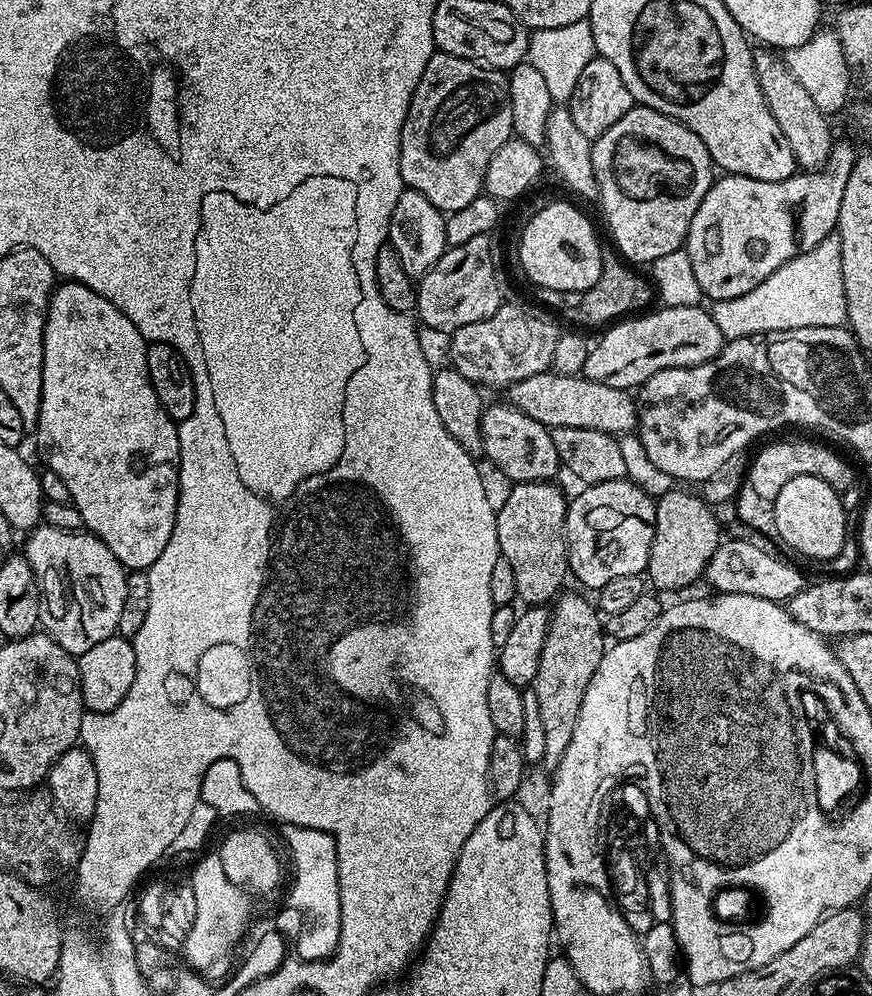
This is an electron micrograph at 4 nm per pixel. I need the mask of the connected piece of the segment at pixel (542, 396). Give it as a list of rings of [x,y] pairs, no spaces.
[[[549,370],[508,385],[506,393],[507,403],[522,410],[522,414],[530,414],[534,422],[542,422],[549,430],[562,426],[582,426],[586,430],[602,430],[620,438],[623,432],[631,428],[633,431],[638,424],[637,401],[633,397],[631,400],[628,397],[631,395],[625,389],[587,380],[582,374],[563,376]]]

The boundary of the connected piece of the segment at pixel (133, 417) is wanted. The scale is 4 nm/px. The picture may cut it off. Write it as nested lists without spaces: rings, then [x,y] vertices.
[[[60,282],[52,290],[48,299],[48,313],[44,319],[44,353],[42,354],[42,410],[38,418],[38,426],[34,433],[36,444],[40,447],[40,456],[45,460],[47,471],[58,474],[62,482],[66,482],[66,490],[70,490],[71,504],[82,514],[84,528],[97,536],[108,547],[128,570],[147,570],[152,563],[166,550],[166,542],[170,542],[170,534],[176,525],[176,507],[180,497],[180,429],[177,421],[162,410],[162,402],[158,402],[158,394],[154,394],[154,386],[150,382],[150,374],[146,366],[148,344],[141,329],[130,322],[118,306],[111,304],[102,294],[90,290],[84,284]]]

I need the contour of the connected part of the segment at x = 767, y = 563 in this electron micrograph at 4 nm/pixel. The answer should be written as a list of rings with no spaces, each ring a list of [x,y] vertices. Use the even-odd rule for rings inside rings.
[[[728,540],[720,543],[706,566],[703,579],[708,580],[709,589],[717,593],[750,594],[754,598],[766,598],[786,602],[804,589],[806,577],[788,560],[771,556],[752,540]]]

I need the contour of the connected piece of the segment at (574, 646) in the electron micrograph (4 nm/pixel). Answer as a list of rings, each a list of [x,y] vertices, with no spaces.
[[[564,590],[557,595],[550,608],[548,633],[542,646],[542,658],[538,662],[536,681],[530,685],[538,694],[538,711],[545,732],[543,767],[554,770],[574,738],[574,726],[578,726],[578,714],[582,710],[582,698],[586,698],[586,686],[598,670],[606,651],[606,633],[601,613],[595,603],[576,592]]]

